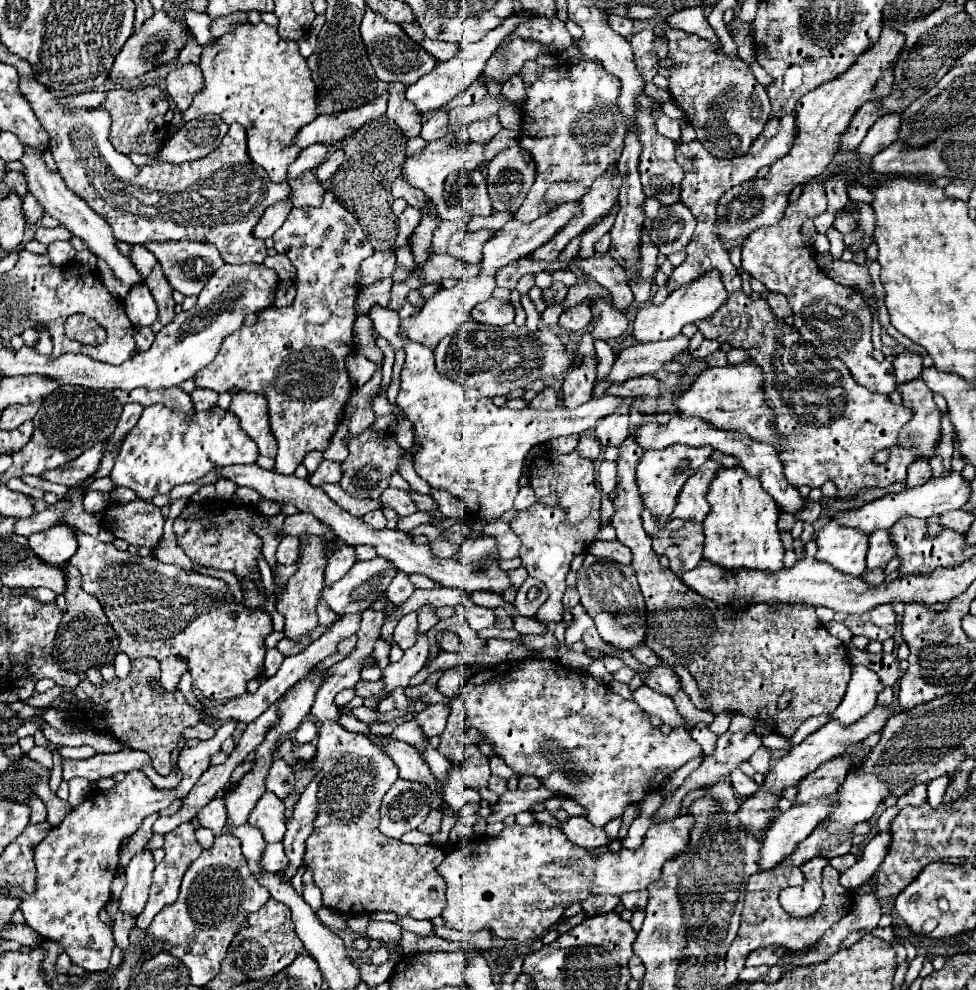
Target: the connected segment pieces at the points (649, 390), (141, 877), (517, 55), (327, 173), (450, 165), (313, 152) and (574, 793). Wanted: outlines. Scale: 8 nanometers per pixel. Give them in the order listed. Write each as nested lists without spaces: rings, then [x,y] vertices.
[[[632,377],[624,383],[614,383],[606,389],[606,395],[620,395],[620,397],[642,397],[644,407],[648,413],[654,413],[654,403],[658,397],[658,385],[660,381],[654,377]]]
[[[140,851],[128,865],[126,869],[126,887],[120,895],[120,911],[130,917],[138,917],[150,895],[150,885],[152,885],[152,871],[154,871],[154,861],[150,851]]]
[[[512,33],[510,41],[506,43],[506,47],[500,51],[496,51],[488,63],[486,69],[482,71],[478,83],[488,87],[490,81],[502,85],[504,81],[508,81],[512,75],[516,75],[522,65],[528,59],[536,59],[538,53],[552,53],[550,49],[546,49],[546,45],[540,45],[538,41],[530,41],[530,39],[522,39],[520,35]]]
[[[338,149],[336,153],[332,153],[318,169],[316,169],[316,177],[318,177],[318,181],[322,183],[322,181],[326,181],[326,179],[330,179],[334,173],[336,173],[336,169],[340,167],[340,163],[344,161],[344,153],[342,153],[342,149]]]
[[[432,141],[426,145],[426,149],[418,155],[418,157],[412,157],[404,163],[402,167],[402,175],[408,177],[408,181],[412,181],[412,185],[416,185],[418,189],[422,189],[426,193],[426,197],[430,201],[434,201],[438,215],[444,219],[451,221],[451,218],[461,217],[460,206],[448,206],[446,205],[446,199],[444,199],[444,181],[446,177],[452,173],[452,171],[474,171],[474,169],[480,169],[484,165],[486,157],[484,157],[484,145],[480,143],[468,143],[468,145],[462,145],[462,143],[444,143],[444,141]]]
[[[310,145],[306,147],[300,157],[296,159],[296,163],[290,167],[292,171],[292,177],[296,179],[300,173],[304,171],[310,171],[310,169],[316,169],[324,159],[326,159],[326,153],[330,151],[332,147],[324,147],[324,145]]]
[[[528,659],[528,661],[508,661],[508,663],[500,663],[496,667],[490,667],[490,669],[484,669],[482,673],[476,673],[474,677],[466,679],[466,683],[462,685],[462,697],[464,697],[464,703],[466,703],[466,711],[468,711],[468,725],[470,727],[476,727],[486,739],[492,741],[492,747],[496,751],[498,757],[502,757],[506,761],[506,765],[516,773],[516,775],[534,775],[540,779],[540,783],[550,789],[550,791],[556,791],[564,797],[570,797],[574,799],[578,805],[582,805],[586,809],[586,819],[596,825],[596,827],[604,827],[608,821],[612,819],[618,819],[622,817],[624,809],[628,805],[634,805],[634,803],[640,803],[650,791],[656,791],[662,781],[666,777],[670,777],[676,769],[680,769],[684,763],[688,763],[690,759],[702,755],[702,747],[692,741],[690,733],[686,729],[672,729],[670,735],[664,735],[660,731],[660,727],[652,727],[646,713],[630,699],[622,699],[620,695],[608,691],[610,687],[604,685],[602,681],[596,681],[592,675],[588,673],[580,673],[580,671],[570,671],[570,669],[564,669],[560,663],[556,661],[548,661],[548,659]]]

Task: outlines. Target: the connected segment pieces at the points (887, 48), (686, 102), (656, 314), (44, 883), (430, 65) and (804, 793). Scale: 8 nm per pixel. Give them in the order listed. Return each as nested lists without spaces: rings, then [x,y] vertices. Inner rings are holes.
[[[884,27],[880,41],[876,41],[876,45],[866,49],[846,73],[806,93],[796,103],[796,139],[790,153],[782,157],[780,161],[776,161],[770,167],[770,173],[766,177],[754,181],[754,191],[750,191],[752,199],[734,199],[730,189],[720,197],[716,205],[718,219],[716,219],[714,233],[724,243],[726,251],[730,251],[732,247],[742,247],[742,241],[752,231],[780,221],[792,187],[804,185],[812,181],[814,177],[820,177],[828,169],[834,155],[840,151],[840,137],[848,131],[848,125],[854,113],[866,101],[884,99],[892,93],[892,87],[896,83],[894,65],[904,43],[906,43],[904,35],[900,35],[898,31],[890,27]]]
[[[670,27],[666,29],[666,37],[670,43],[668,55],[676,61],[676,67],[670,69],[668,79],[670,95],[688,115],[688,121],[696,129],[698,141],[720,159],[748,153],[770,115],[770,99],[766,89],[754,79],[750,67],[742,59],[732,59],[722,49],[714,53],[706,39]],[[688,47],[694,47],[692,55],[688,55]]]
[[[706,273],[704,277],[700,277],[698,281],[694,281],[692,285],[686,285],[684,289],[674,291],[662,305],[646,305],[636,313],[634,319],[634,339],[638,339],[640,343],[646,341],[666,341],[676,337],[682,327],[686,323],[694,323],[700,321],[704,317],[710,317],[722,303],[726,301],[726,293],[724,293],[724,283],[720,281],[718,273]]]
[[[224,721],[212,741],[202,741],[192,749],[182,749],[178,763],[182,765],[184,779],[176,789],[154,789],[142,771],[130,771],[112,791],[90,793],[82,805],[74,807],[68,817],[64,817],[64,821],[34,847],[36,891],[26,893],[22,887],[10,887],[6,895],[20,901],[18,909],[26,923],[42,939],[60,943],[74,965],[80,965],[90,973],[108,969],[114,937],[112,929],[98,919],[98,913],[110,901],[110,883],[118,869],[122,839],[134,835],[144,817],[162,811],[174,799],[188,795],[200,775],[210,767],[210,757],[220,751],[224,739],[234,735],[236,727],[236,721]]]
[[[366,7],[366,13],[364,13],[364,19],[362,19],[362,25],[360,25],[360,33],[362,33],[362,39],[364,39],[364,45],[368,49],[368,57],[370,57],[370,63],[376,71],[376,77],[384,83],[390,83],[390,81],[400,81],[404,85],[412,85],[416,83],[422,75],[430,73],[436,65],[436,59],[428,53],[424,53],[424,49],[420,49],[420,45],[416,45],[404,31],[400,25],[396,23],[390,23],[386,21],[378,11]]]
[[[846,755],[820,765],[820,769],[810,773],[804,781],[796,785],[798,789],[796,803],[810,803],[814,799],[822,799],[822,797],[836,793],[838,785],[848,775],[848,769],[852,769],[852,763],[848,761]]]

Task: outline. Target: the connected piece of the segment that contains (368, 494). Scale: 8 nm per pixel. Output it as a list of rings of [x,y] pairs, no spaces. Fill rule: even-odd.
[[[366,429],[358,437],[348,439],[348,449],[350,455],[342,463],[342,489],[348,491],[352,497],[358,499],[376,499],[382,495],[382,491],[388,487],[390,477],[400,469],[400,461],[404,457],[404,449],[398,445],[392,433],[388,431],[374,431]]]

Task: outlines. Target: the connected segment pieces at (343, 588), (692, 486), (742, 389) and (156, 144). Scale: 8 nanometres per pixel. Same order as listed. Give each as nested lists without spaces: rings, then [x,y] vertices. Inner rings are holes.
[[[380,555],[370,561],[356,561],[340,581],[336,581],[332,587],[326,587],[320,593],[320,599],[324,599],[330,605],[330,609],[338,615],[364,611],[388,589],[388,585],[396,577],[396,573],[398,573],[396,565],[392,565],[392,561],[388,561],[386,557],[380,557]]]
[[[706,461],[680,489],[676,507],[670,515],[670,519],[682,519],[682,521],[698,521],[702,523],[706,515],[710,513],[710,505],[706,501],[706,493],[710,489],[712,479],[720,471],[722,463],[718,461]]]
[[[750,361],[742,365],[724,365],[724,367],[714,367],[714,369],[704,369],[700,377],[682,391],[682,395],[676,399],[674,411],[684,415],[684,417],[698,417],[712,425],[714,429],[724,429],[724,431],[738,431],[738,433],[748,433],[756,441],[764,441],[780,449],[784,445],[784,437],[780,437],[772,429],[772,415],[768,405],[764,405],[762,399],[762,373],[752,365]]]
[[[144,87],[137,91],[108,91],[108,99],[102,105],[112,115],[112,131],[110,141],[116,151],[128,155],[128,153],[140,153],[140,155],[152,155],[156,153],[164,141],[166,141],[166,121],[164,113],[168,111],[168,99],[162,93],[160,87]]]

